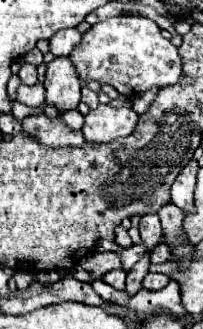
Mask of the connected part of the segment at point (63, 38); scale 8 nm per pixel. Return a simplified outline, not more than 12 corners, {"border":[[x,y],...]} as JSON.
{"border":[[78,29],[58,31],[50,39],[52,55],[70,55],[80,43]]}

